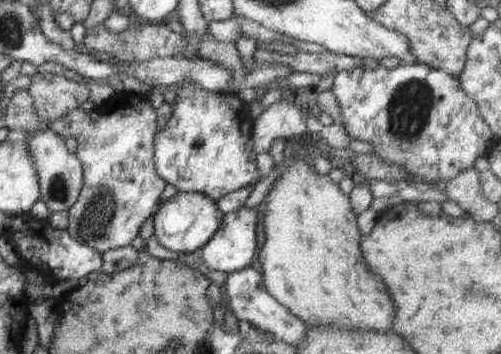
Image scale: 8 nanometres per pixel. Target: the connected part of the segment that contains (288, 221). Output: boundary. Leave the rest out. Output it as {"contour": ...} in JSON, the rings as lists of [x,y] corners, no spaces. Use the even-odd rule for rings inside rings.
{"contour":[[[303,153],[282,163],[279,177],[264,199],[267,206],[262,211],[262,217],[266,239],[259,253],[256,253],[261,263],[264,289],[306,325],[334,325],[343,330],[361,329],[379,333],[391,331],[395,305],[379,275],[367,269],[360,248],[363,236],[357,226],[357,214],[351,209],[349,196],[343,194],[339,183],[331,182],[327,174],[317,174],[307,164],[306,158],[306,153]]]}

